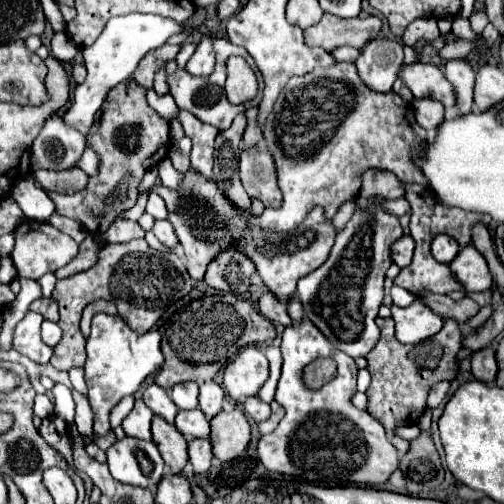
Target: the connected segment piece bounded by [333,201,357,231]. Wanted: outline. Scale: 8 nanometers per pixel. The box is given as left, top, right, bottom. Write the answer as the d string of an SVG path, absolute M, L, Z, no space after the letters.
M347 201L347 203L341 205L339 213L335 213L335 217L333 217L333 225L337 227L337 231L341 231L343 225L351 219L351 215L353 215L353 211L355 211L355 205L357 205L355 201Z

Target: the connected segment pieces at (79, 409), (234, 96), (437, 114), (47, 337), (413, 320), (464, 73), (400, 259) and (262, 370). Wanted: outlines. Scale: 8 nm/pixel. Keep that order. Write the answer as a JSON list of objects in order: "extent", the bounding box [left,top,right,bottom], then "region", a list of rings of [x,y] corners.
[{"extent":[73,391,93,441],"region":[[[73,391],[73,399],[75,399],[75,425],[79,429],[79,433],[87,439],[93,441],[93,411],[91,405],[87,401],[87,397],[79,395]]]},{"extent":[227,57,257,105],"region":[[[231,57],[227,61],[227,99],[233,105],[241,105],[245,101],[251,101],[257,95],[257,77],[251,71],[251,67],[241,57]]]},{"extent":[413,101,445,133],"region":[[[415,101],[413,103],[413,109],[415,109],[415,119],[417,123],[427,129],[429,133],[435,133],[439,129],[439,125],[443,123],[445,119],[445,109],[443,105],[439,105],[437,101]]]},{"extent":[41,321,61,347],"region":[[[43,321],[43,325],[41,325],[41,335],[43,335],[43,341],[53,347],[53,345],[57,345],[57,341],[61,339],[61,329],[59,329],[59,325],[53,323],[53,321]]]},{"extent":[391,299,443,343],"region":[[[417,299],[405,309],[391,305],[391,311],[395,321],[395,337],[401,343],[421,343],[439,333],[443,327],[443,319]]]},{"extent":[445,61,475,115],"region":[[[447,61],[445,63],[445,77],[455,89],[457,109],[459,115],[467,115],[473,111],[473,81],[475,73],[467,61]]]},{"extent":[393,235,415,267],"region":[[[403,235],[401,239],[397,239],[393,243],[393,261],[399,265],[399,267],[407,267],[413,259],[413,249],[415,249],[415,241],[407,235]]]},{"extent":[223,345,269,403],"region":[[[255,345],[239,349],[237,357],[225,367],[223,387],[237,403],[257,395],[263,381],[269,377],[269,361]]]}]

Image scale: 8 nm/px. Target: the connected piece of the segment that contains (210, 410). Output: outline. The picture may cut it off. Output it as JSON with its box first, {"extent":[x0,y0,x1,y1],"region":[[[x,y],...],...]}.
{"extent":[199,381,225,419],"region":[[[215,381],[199,383],[199,409],[205,413],[207,419],[215,417],[221,411],[223,397],[225,397],[225,393]]]}

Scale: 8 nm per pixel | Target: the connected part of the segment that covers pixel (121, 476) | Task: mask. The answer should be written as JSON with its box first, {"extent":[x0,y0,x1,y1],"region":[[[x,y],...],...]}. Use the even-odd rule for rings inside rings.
{"extent":[107,437,165,491],"region":[[[123,437],[107,449],[107,465],[117,481],[153,491],[165,471],[157,447],[149,441],[131,437]]]}

